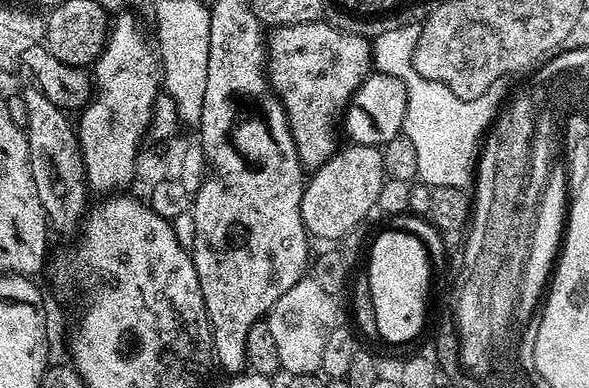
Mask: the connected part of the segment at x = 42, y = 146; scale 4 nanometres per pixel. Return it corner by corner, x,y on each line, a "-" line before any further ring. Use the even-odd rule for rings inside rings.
37,87
21,90
20,96
28,107
28,123
24,126
28,139
28,151
30,152
30,166
32,167
32,179
36,182
36,195
40,195
40,207
44,207
49,228
54,229
64,236
73,238
79,232
80,226
88,212
86,205
86,168
82,158
82,148
78,145
76,125
69,121
67,114
56,103
48,103
48,99

